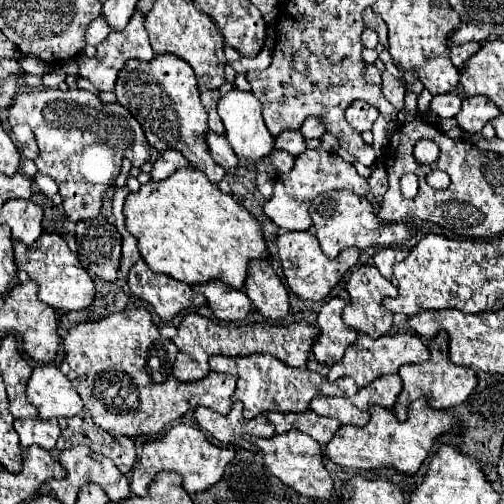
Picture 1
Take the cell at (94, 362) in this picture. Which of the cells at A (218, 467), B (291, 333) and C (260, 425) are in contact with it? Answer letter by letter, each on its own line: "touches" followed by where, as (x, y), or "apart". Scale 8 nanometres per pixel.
A: touches (164, 431)
B: touches (174, 364)
C: touches (214, 410)

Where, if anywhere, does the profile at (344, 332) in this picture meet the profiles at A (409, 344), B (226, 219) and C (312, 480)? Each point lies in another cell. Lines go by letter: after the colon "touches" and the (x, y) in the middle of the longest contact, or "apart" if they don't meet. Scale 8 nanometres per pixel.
A: touches (345, 351)
B: apart
C: apart

